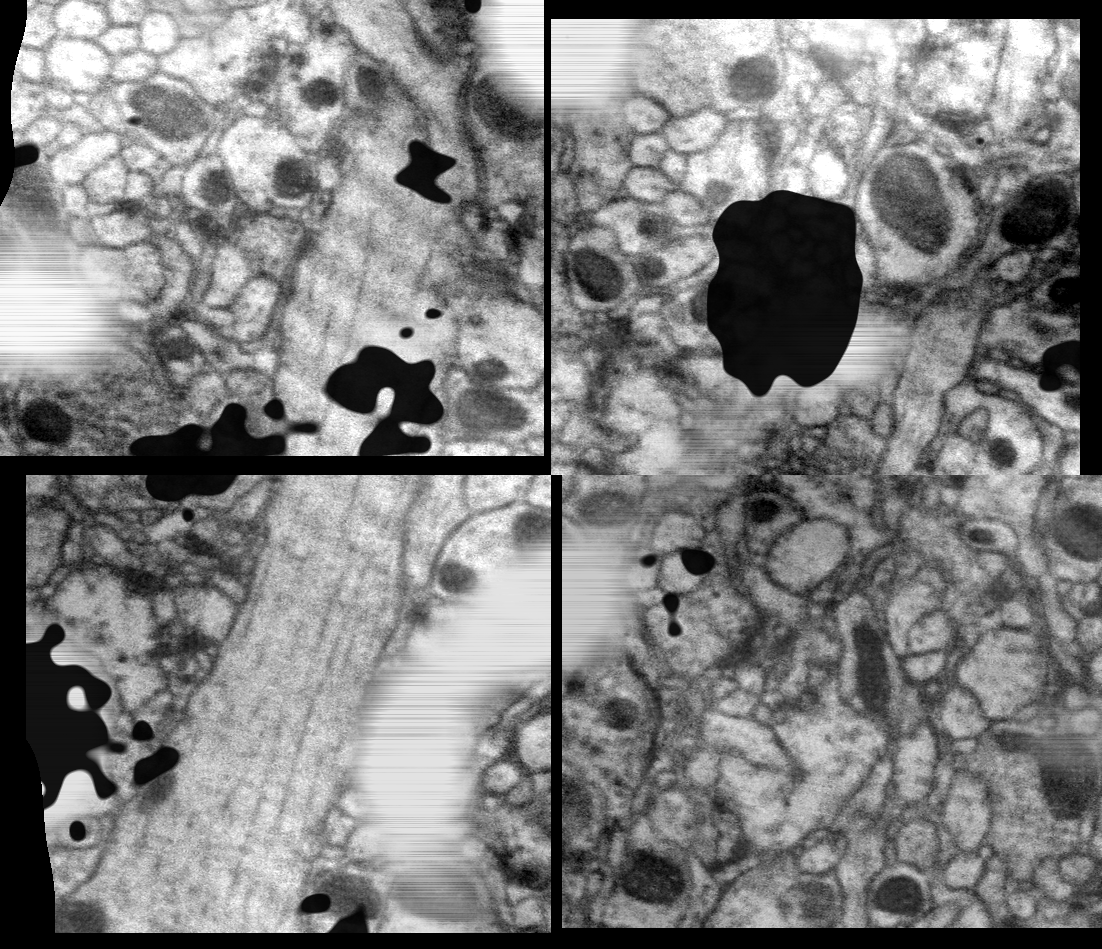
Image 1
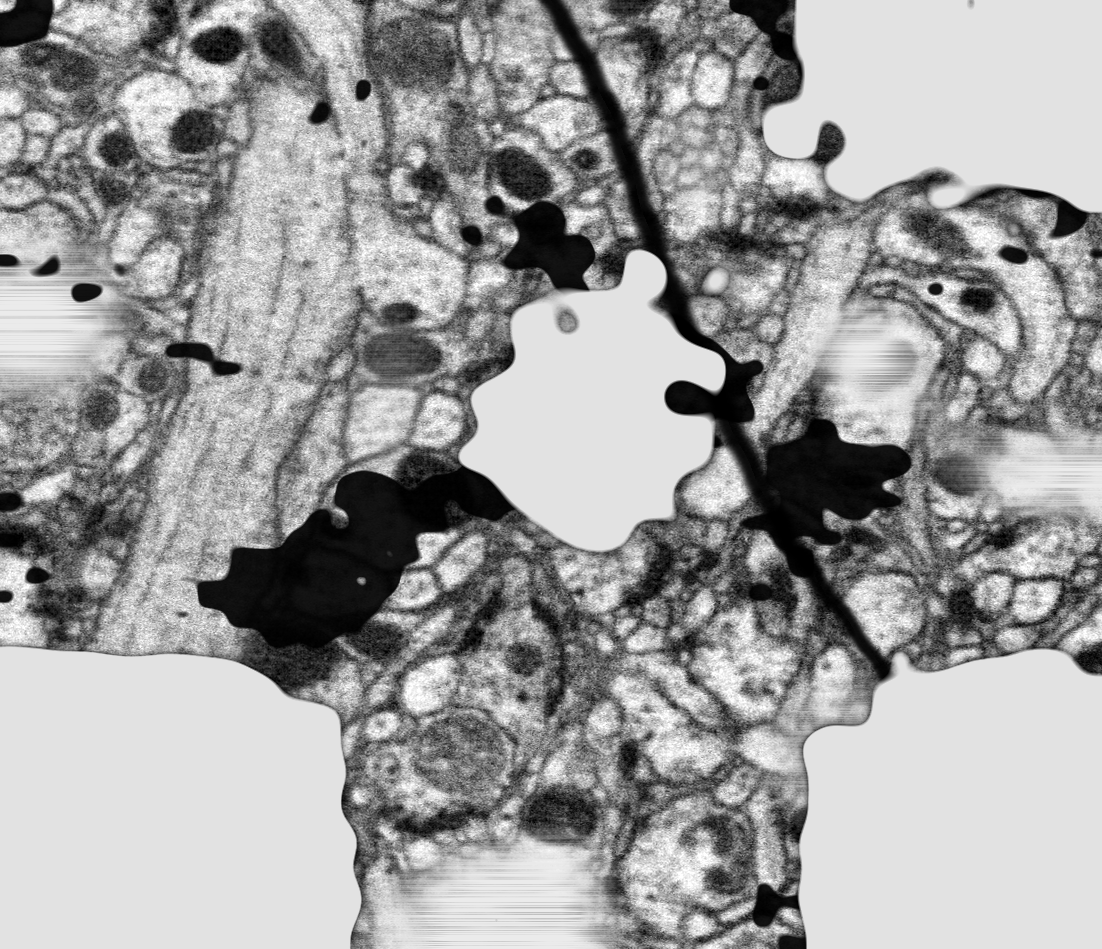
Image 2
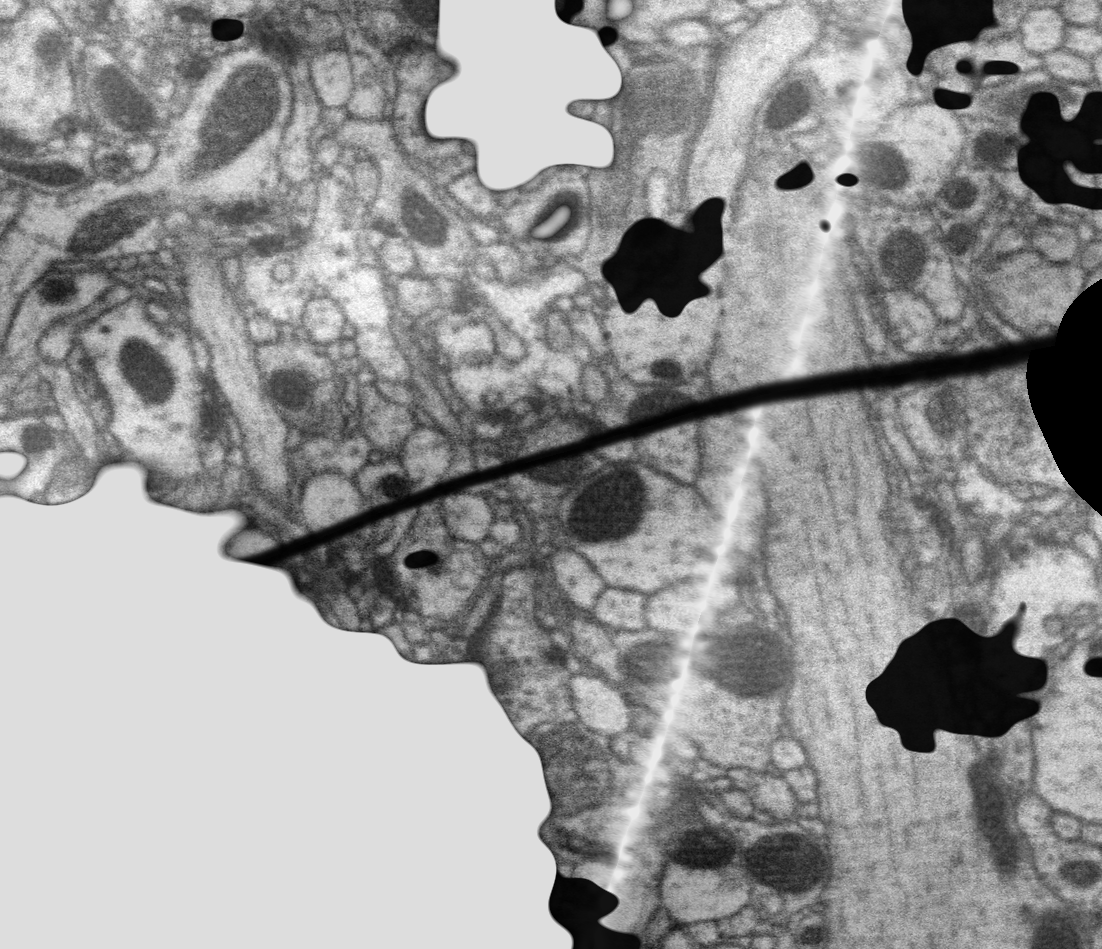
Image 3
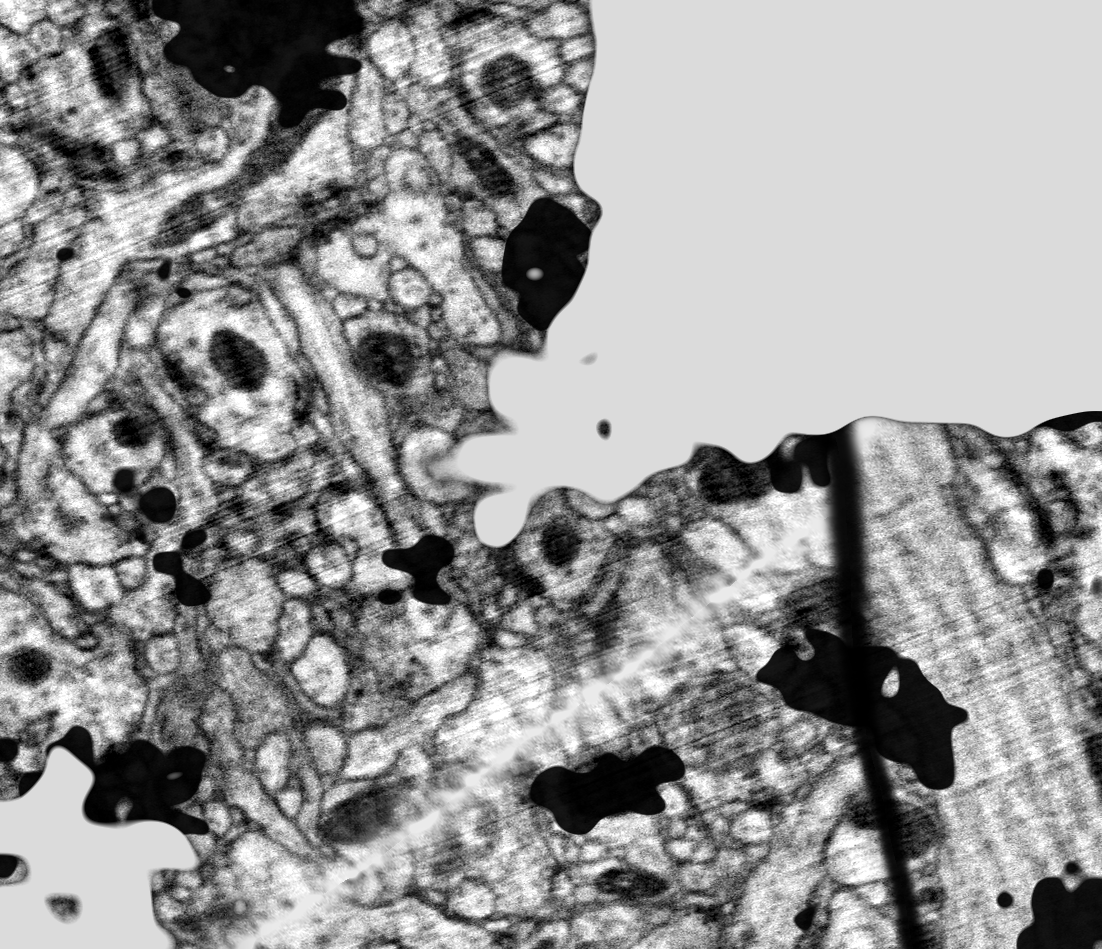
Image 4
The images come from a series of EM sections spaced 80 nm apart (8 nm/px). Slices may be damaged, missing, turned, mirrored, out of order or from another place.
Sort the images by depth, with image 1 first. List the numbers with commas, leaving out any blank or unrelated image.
1, 2, 3, 4

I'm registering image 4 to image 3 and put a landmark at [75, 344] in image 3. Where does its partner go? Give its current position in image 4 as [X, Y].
[158, 336]

